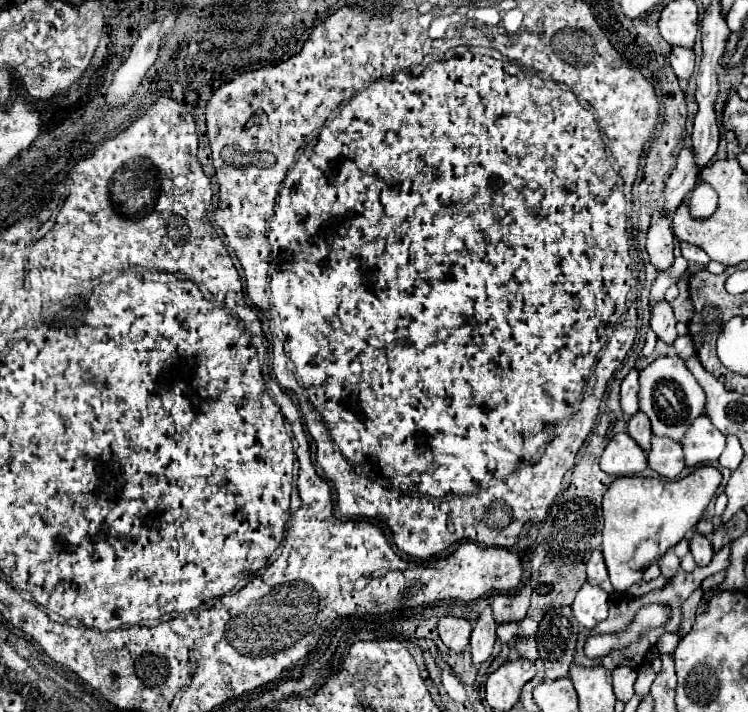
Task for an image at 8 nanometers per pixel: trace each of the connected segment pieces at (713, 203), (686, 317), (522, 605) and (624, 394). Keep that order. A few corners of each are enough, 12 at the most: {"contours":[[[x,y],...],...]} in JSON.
{"contours":[[[697,182],[689,212],[707,218],[717,208],[717,192],[707,182]],[[681,290],[671,304],[677,322],[693,316],[689,290]],[[531,586],[495,594],[495,620],[521,622],[529,610]],[[631,370],[621,382],[621,410],[627,416],[639,412],[639,378]]]}

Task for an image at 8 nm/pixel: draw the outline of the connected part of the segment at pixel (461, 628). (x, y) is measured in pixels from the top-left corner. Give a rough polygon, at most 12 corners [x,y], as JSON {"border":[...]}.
{"border":[[465,618],[437,622],[439,638],[449,650],[463,652],[473,628]]}

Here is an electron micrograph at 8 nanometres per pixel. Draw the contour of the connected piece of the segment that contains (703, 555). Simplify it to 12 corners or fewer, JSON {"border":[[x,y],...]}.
{"border":[[691,536],[691,554],[697,566],[707,566],[715,552],[709,538]]}

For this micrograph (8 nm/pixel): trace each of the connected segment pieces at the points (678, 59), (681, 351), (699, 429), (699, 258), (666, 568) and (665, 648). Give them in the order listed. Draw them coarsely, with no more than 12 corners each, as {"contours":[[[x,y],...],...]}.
{"contours":[[[675,46],[669,56],[677,78],[691,78],[695,54]],[[691,336],[675,340],[675,354],[689,358],[695,354]],[[701,414],[681,440],[685,464],[705,466],[725,436]],[[681,242],[685,260],[709,264],[709,256],[687,242]],[[669,550],[659,560],[661,576],[671,578],[679,570],[679,558]],[[665,632],[655,644],[660,654],[672,654],[680,640]]]}

